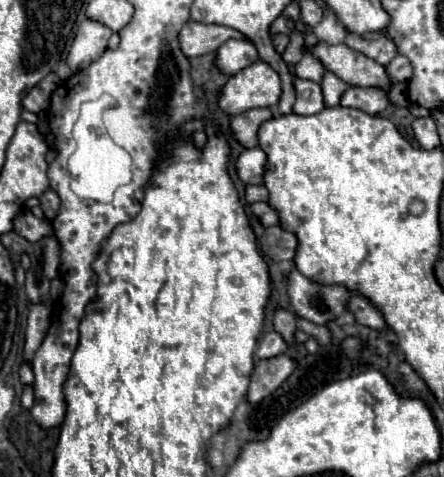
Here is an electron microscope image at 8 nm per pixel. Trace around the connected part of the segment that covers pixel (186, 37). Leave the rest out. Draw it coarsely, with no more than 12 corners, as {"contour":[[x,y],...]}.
{"contour":[[186,22],[180,46],[188,58],[226,40],[248,40],[234,28]]}

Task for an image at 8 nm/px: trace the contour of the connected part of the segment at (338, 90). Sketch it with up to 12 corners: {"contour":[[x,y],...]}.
{"contour":[[326,72],[320,86],[326,106],[338,106],[344,82]]}

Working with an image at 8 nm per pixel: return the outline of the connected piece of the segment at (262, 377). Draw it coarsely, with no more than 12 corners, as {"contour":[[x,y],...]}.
{"contour":[[286,354],[258,360],[248,402],[258,404],[292,374]]}

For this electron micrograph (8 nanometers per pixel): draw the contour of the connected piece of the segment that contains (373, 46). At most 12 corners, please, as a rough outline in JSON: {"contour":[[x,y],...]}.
{"contour":[[346,32],[344,44],[382,66],[396,46],[382,34],[370,38]]}

